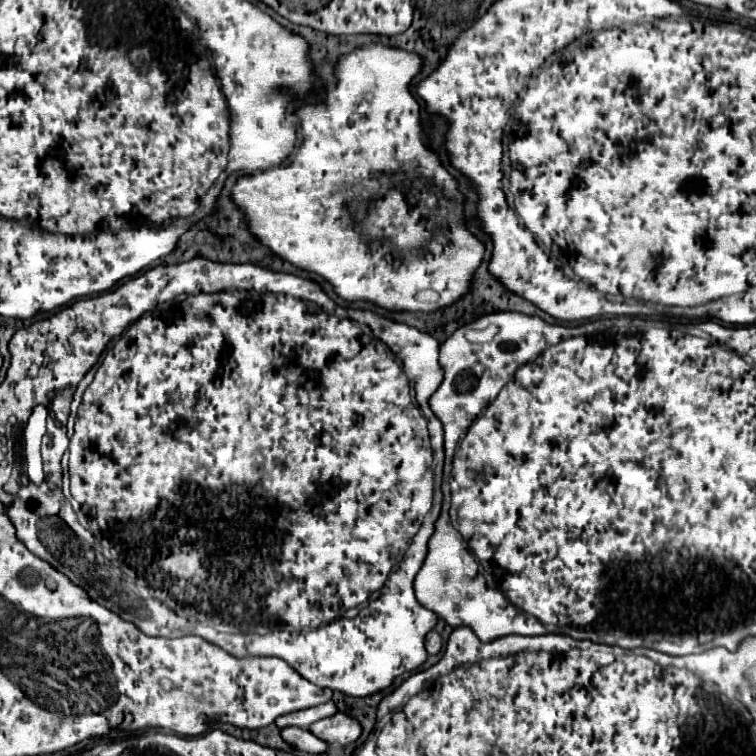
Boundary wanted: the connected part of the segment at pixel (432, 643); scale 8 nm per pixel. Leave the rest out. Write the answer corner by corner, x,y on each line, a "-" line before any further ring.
430,630
430,634
426,634
424,642
426,642
428,654
438,654
440,648
442,648
442,638
440,638
440,634
436,630

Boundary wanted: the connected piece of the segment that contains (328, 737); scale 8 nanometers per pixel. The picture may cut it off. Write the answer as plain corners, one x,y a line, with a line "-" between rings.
338,712
338,714
334,714
334,716
326,718
326,720
314,722
310,726
310,732
314,736
318,736
320,740
328,742
328,744
338,742
338,744
346,746
346,744
352,744
352,742
358,740
358,736
362,734
362,728
354,718

